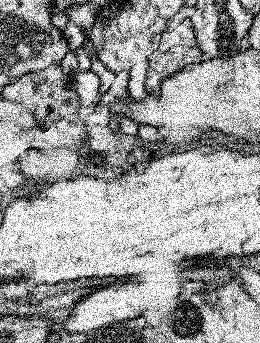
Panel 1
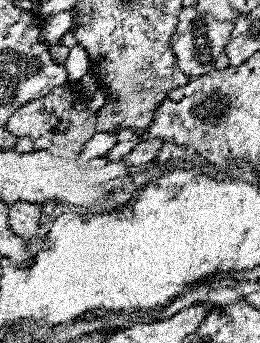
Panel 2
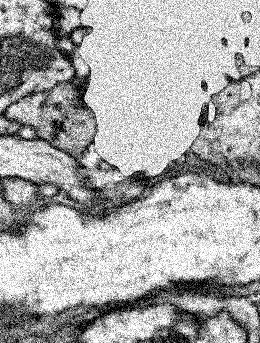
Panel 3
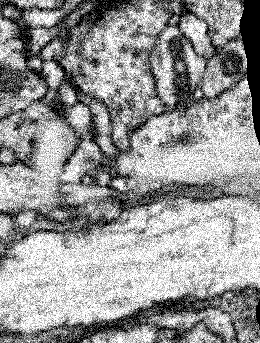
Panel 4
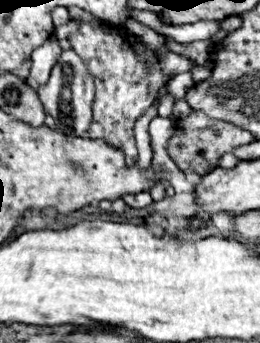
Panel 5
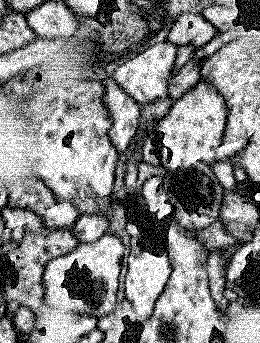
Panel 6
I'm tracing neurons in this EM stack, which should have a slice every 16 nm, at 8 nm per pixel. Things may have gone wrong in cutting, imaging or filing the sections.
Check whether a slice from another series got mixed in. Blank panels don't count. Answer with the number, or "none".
6

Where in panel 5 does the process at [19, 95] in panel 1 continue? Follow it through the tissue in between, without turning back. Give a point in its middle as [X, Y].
[198, 141]

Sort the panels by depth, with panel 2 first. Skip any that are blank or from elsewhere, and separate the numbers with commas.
2, 3, 4, 5, 1

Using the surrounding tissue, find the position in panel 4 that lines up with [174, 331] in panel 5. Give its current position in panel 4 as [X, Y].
[96, 313]

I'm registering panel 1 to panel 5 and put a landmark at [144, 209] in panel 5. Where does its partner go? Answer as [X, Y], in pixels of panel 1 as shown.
[150, 143]

